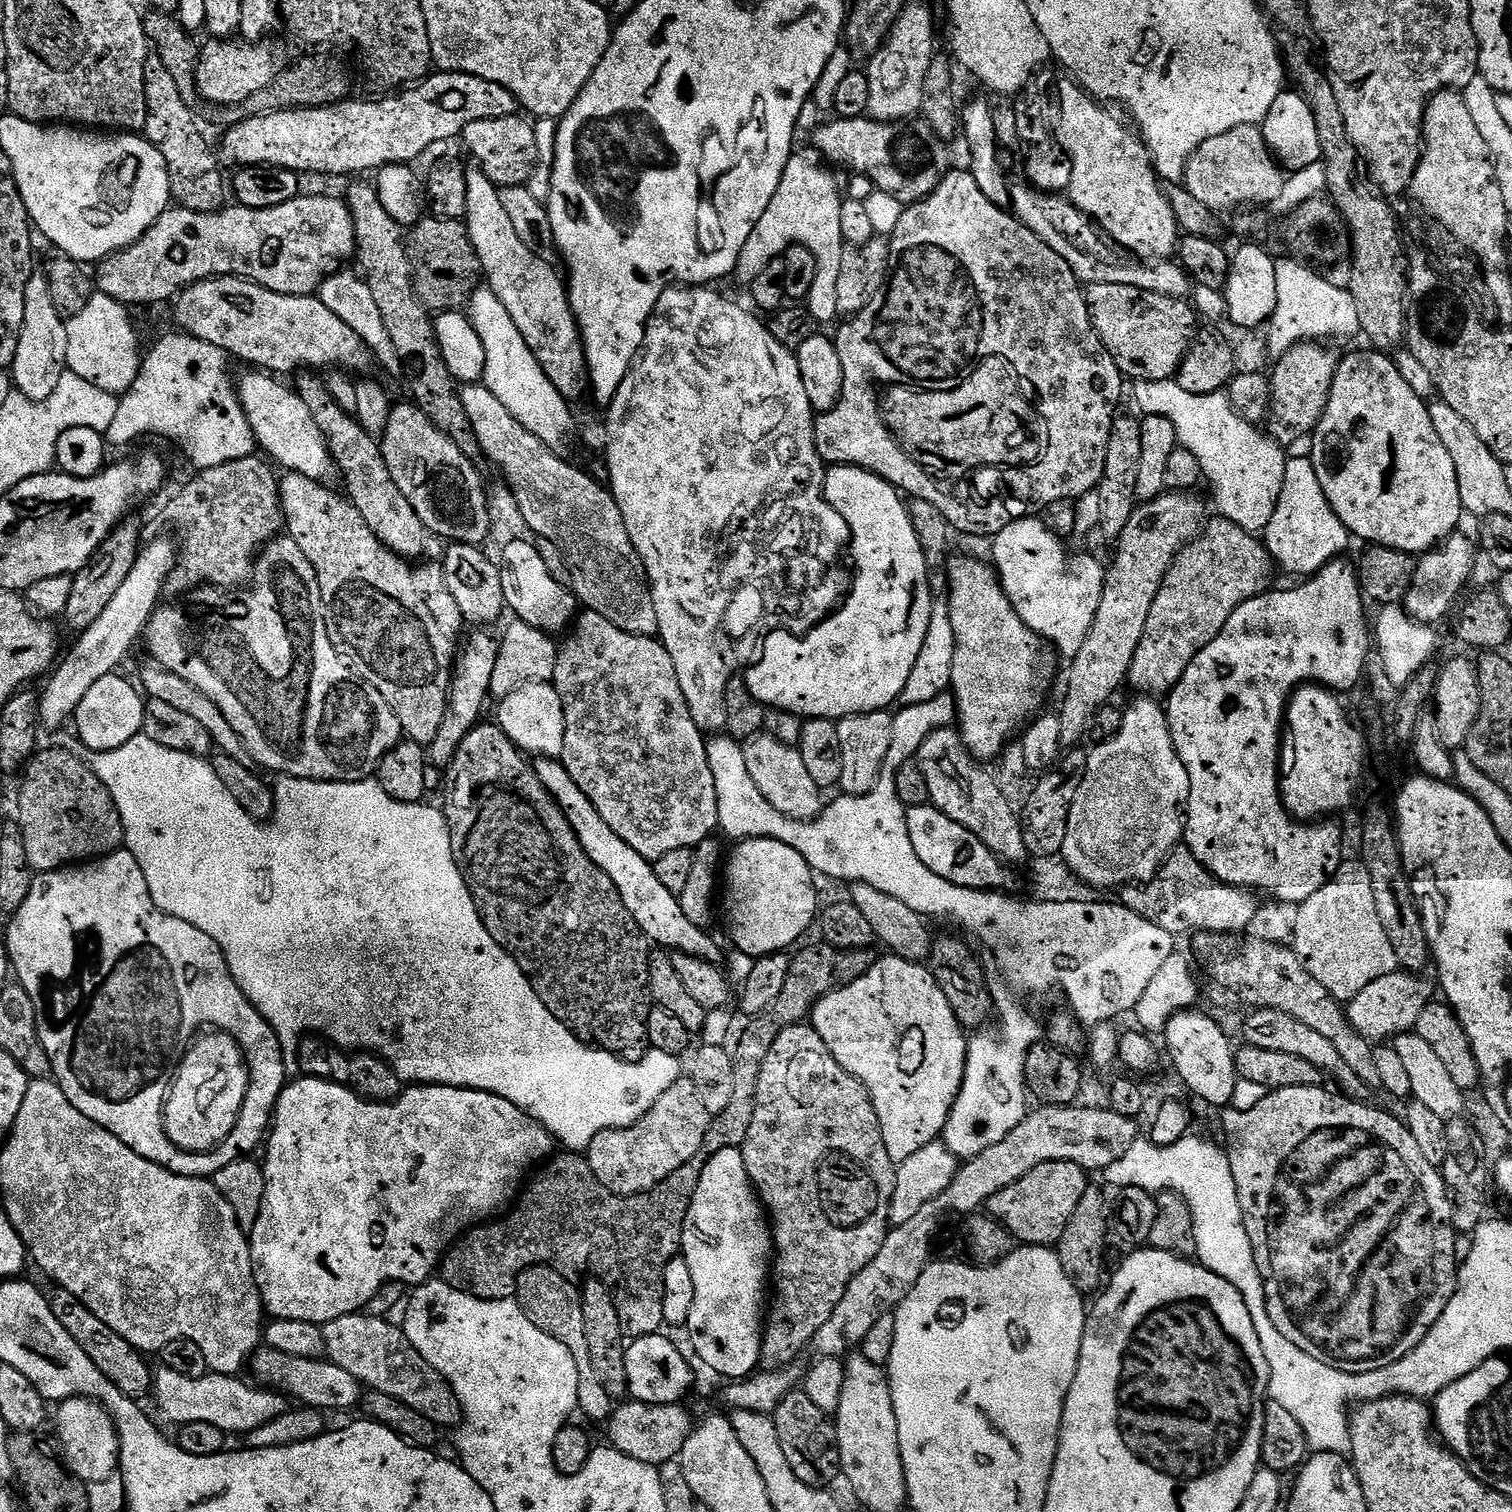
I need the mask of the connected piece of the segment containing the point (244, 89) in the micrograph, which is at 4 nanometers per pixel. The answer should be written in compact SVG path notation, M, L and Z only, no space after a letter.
M212 38L199 49L196 66L196 86L199 99L212 106L227 106L246 102L250 94L266 90L285 67L286 59L269 42L253 42L243 38Z

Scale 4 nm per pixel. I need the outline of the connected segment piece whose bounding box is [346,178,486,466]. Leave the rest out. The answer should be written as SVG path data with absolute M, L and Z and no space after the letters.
M360 178L357 184L348 188L346 203L354 218L354 238L356 239L355 263L360 263L359 271L363 279L368 281L370 294L374 294L374 302L378 310L382 310L382 322L386 322L386 330L394 342L397 354L407 360L420 360L420 373L412 380L412 396L417 408L422 409L466 454L473 464L480 466L486 457L481 450L475 434L472 433L470 418L466 418L466 406L462 406L460 397L461 385L446 370L446 362L442 362L442 354L438 350L438 342L432 325L433 317L429 309L424 307L416 297L416 286L412 282L412 263L406 247L406 232L394 218L386 212L375 183Z

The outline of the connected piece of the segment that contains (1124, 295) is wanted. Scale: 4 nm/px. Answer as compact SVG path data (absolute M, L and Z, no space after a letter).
M1090 284L1087 285L1086 295L1094 330L1098 330L1098 338L1102 338L1106 350L1110 350L1110 358L1114 358L1124 377L1132 382L1170 380L1175 377L1198 335L1197 311L1187 299L1166 298L1166 294L1150 294L1150 290L1138 290L1134 286L1121 284Z

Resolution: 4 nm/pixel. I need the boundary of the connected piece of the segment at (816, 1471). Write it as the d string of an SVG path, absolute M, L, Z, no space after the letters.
M803 1390L786 1394L771 1417L778 1430L778 1442L782 1442L786 1462L790 1462L790 1470L798 1474L798 1482L806 1482L806 1486L811 1488L831 1489L831 1484L842 1476L838 1434L833 1417L818 1410L818 1405Z

